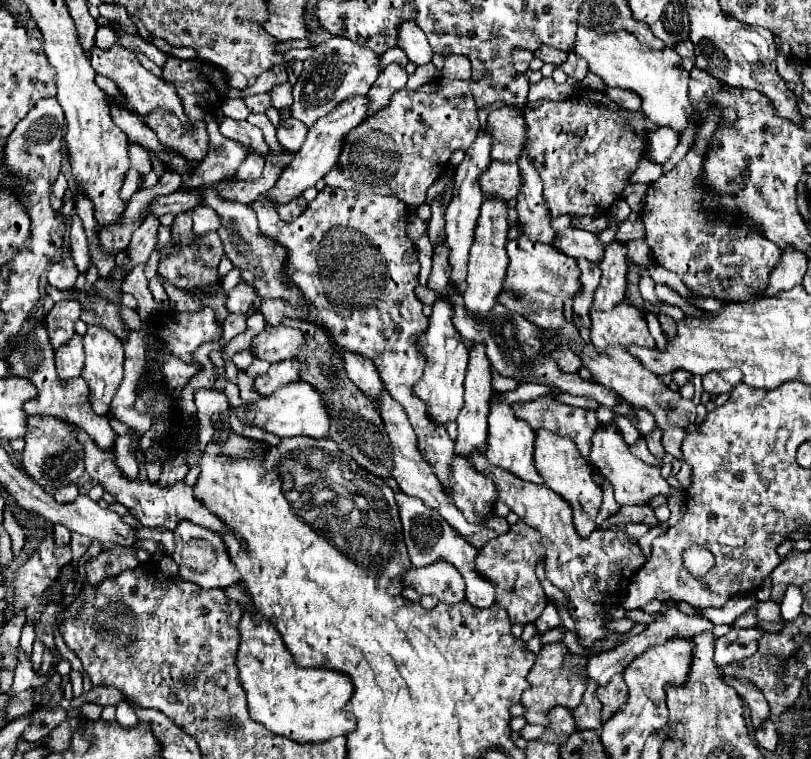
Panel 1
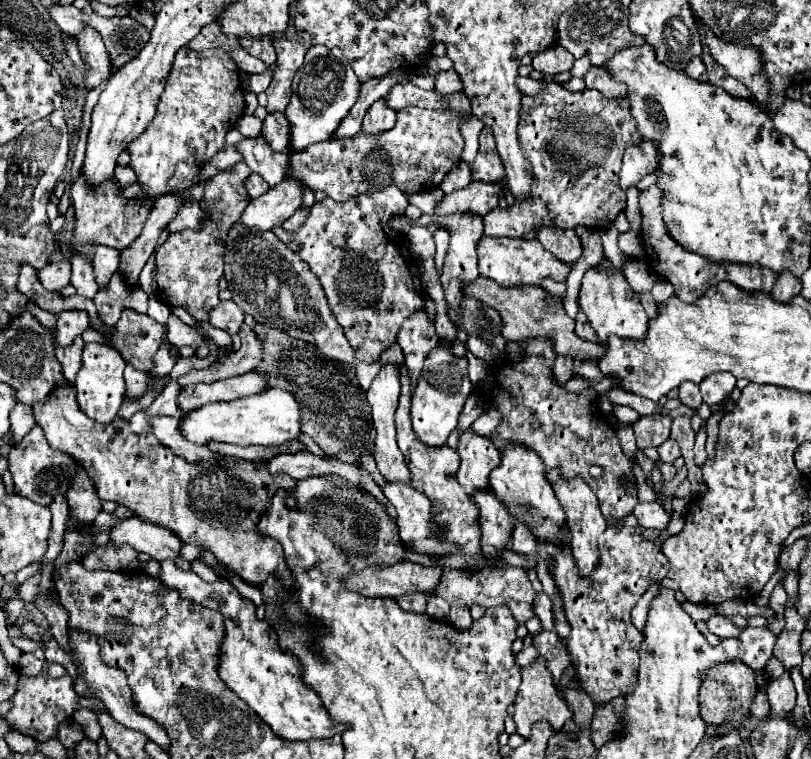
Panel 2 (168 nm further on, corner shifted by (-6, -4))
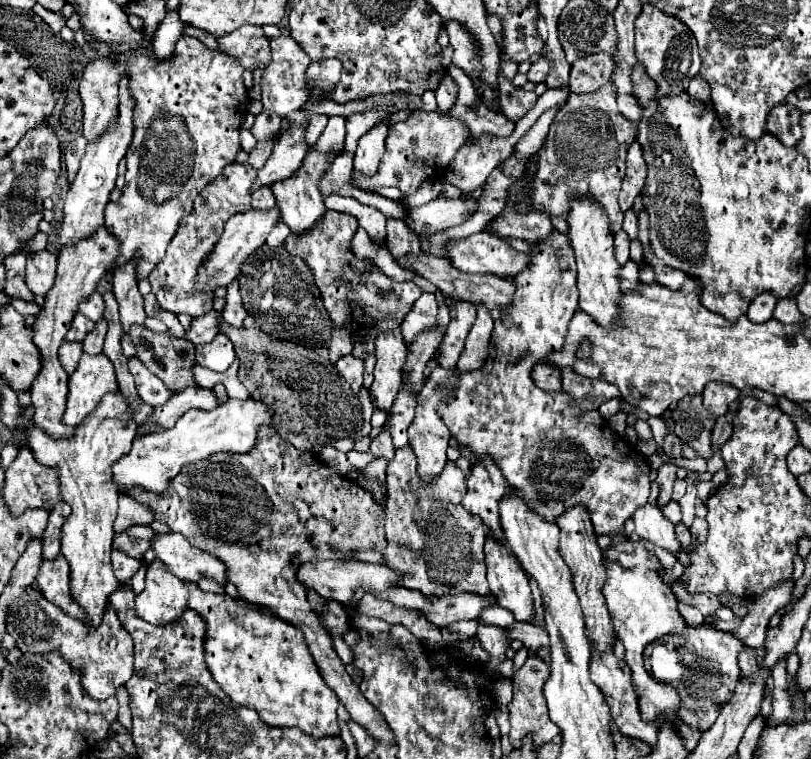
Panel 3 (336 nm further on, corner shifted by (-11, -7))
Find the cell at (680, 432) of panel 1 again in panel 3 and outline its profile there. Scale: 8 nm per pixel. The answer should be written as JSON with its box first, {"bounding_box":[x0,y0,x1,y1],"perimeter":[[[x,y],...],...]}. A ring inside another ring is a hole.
{"bounding_box":[657,463,677,507],"perimeter":[[[663,463],[659,469],[657,469],[657,483],[661,487],[661,493],[659,493],[659,505],[663,507],[669,499],[671,499],[671,493],[673,493],[673,481],[677,479],[677,465],[675,463]]]}

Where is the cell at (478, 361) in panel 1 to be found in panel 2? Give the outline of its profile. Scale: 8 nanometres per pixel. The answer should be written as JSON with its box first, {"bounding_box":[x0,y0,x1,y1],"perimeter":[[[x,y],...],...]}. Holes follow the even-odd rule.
{"bounding_box":[456,430,500,496],"perimeter":[[[472,430],[460,434],[458,444],[460,468],[456,472],[458,484],[470,496],[478,490],[490,490],[488,474],[500,464],[500,452],[486,436],[478,436]]]}

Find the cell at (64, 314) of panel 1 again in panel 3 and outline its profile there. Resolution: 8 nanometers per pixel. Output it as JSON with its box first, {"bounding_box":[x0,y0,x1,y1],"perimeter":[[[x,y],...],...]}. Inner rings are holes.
{"bounding_box":[65,313,95,341],"perimeter":[[[77,313],[71,327],[69,327],[69,331],[67,331],[67,335],[65,335],[65,341],[81,341],[81,339],[85,339],[85,335],[93,329],[93,325],[95,323],[91,319]]]}

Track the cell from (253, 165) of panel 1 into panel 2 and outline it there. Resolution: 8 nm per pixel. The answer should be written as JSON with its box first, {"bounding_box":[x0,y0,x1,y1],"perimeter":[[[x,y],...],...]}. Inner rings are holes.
{"bounding_box":[246,174,270,198],"perimeter":[[[252,174],[252,176],[246,180],[246,190],[248,190],[250,198],[258,198],[258,196],[266,194],[268,188],[270,188],[270,186],[268,186],[268,184],[262,180],[262,176],[258,176],[258,174]]]}

